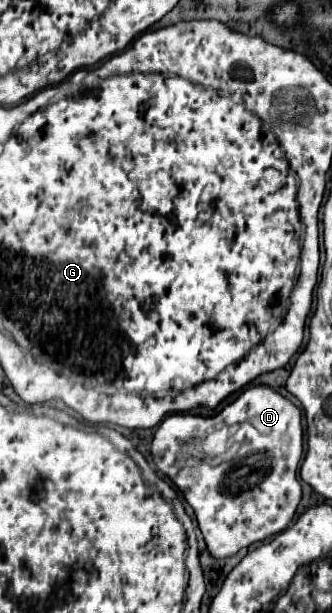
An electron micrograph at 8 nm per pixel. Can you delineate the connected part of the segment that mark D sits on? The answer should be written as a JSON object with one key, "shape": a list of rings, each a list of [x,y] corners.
{"shape":[[[251,385],[247,387],[233,403],[229,403],[227,407],[223,407],[221,413],[213,415],[213,417],[195,417],[195,415],[169,415],[159,427],[157,427],[157,433],[153,437],[153,447],[151,447],[151,453],[153,453],[153,461],[157,465],[157,469],[161,473],[165,473],[167,477],[173,479],[173,483],[177,485],[177,489],[181,491],[181,495],[187,499],[187,503],[193,507],[195,511],[195,519],[197,519],[197,525],[205,537],[205,543],[207,543],[207,549],[211,551],[213,557],[219,557],[219,559],[225,559],[225,557],[231,557],[235,555],[237,551],[241,549],[247,549],[251,543],[257,543],[257,541],[263,541],[263,539],[269,539],[273,537],[275,533],[283,531],[289,521],[293,519],[295,515],[295,509],[301,501],[301,485],[297,481],[297,467],[299,467],[299,461],[301,461],[301,453],[303,453],[303,427],[301,427],[301,411],[291,403],[287,401],[285,397],[281,397],[277,391],[273,391],[271,387],[265,387],[265,385]]]}

